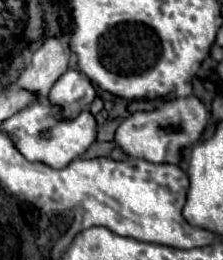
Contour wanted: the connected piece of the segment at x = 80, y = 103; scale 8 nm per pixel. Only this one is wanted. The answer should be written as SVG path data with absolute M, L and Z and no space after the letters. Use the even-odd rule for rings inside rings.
M73 64L51 88L49 100L51 104L59 104L67 118L75 118L81 110L87 110L95 98L93 82L87 74L79 72L77 64Z

